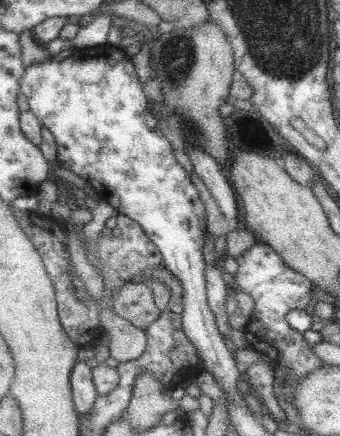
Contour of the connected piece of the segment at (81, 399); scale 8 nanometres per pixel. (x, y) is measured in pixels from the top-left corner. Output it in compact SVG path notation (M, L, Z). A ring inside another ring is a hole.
M76 361L70 379L74 408L78 412L78 418L82 418L94 408L94 402L100 395L92 380L92 368L86 361Z

